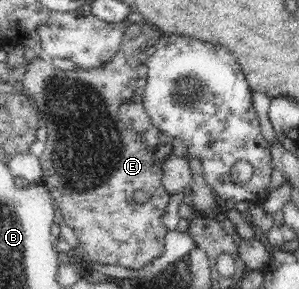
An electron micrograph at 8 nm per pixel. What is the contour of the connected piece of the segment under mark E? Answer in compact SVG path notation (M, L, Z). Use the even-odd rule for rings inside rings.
M145 20L140 24L131 22L127 27L124 35L124 40L122 46L119 47L119 51L112 57L111 61L105 63L105 65L99 65L93 69L75 69L71 70L60 70L55 69L55 66L52 64L51 59L48 59L46 56L40 55L28 63L28 71L25 73L22 81L19 82L19 87L23 93L25 93L37 107L37 109L43 114L45 118L45 127L48 130L47 139L45 141L45 149L41 156L39 157L40 166L42 167L42 178L40 179L41 183L49 190L53 201L59 203L62 209L62 215L64 216L63 223L71 227L74 231L77 239L79 240L80 245L83 246L85 255L91 261L94 261L99 264L107 265L121 265L121 267L136 270L145 267L148 263L151 263L153 259L157 259L164 250L164 239L168 229L160 221L161 215L164 214L165 209L169 203L170 194L167 193L167 190L163 187L162 184L162 164L158 162L157 157L155 156L155 147L149 146L143 138L143 134L129 130L119 119L119 107L123 103L133 101L133 91L135 91L135 81L139 79L137 74L137 67L139 64L144 62L142 51L144 51L151 42L151 37L159 39L162 35L162 31L154 26L151 22ZM133 191L147 191L151 195L151 201L147 205L137 205L133 201Z

